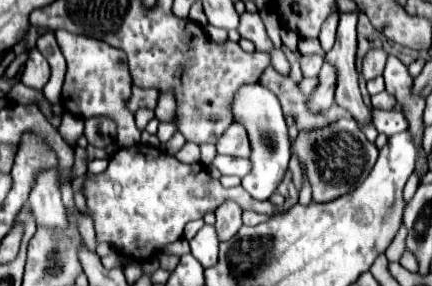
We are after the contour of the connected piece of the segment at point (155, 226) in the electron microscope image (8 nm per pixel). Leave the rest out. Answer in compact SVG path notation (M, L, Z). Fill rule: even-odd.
M145 143L119 149L109 159L109 167L103 173L87 173L81 193L87 203L85 215L93 219L97 243L109 243L121 255L137 263L157 257L165 245L183 237L183 227L189 221L201 219L205 213L215 211L227 199L239 203L243 211L265 215L275 213L275 207L269 201L251 199L241 185L225 189L209 175L205 165L179 163L163 149L147 147Z

